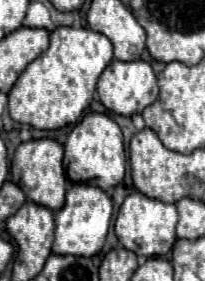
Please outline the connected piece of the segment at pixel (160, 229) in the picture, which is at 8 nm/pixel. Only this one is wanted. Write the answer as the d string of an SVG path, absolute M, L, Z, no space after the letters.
M133 190L125 202L119 208L117 220L115 220L115 234L117 240L131 252L135 252L139 258L151 258L151 256L165 256L173 248L177 236L175 236L175 226L177 226L177 208L175 204L165 204L159 200L151 200L143 196L141 192Z

